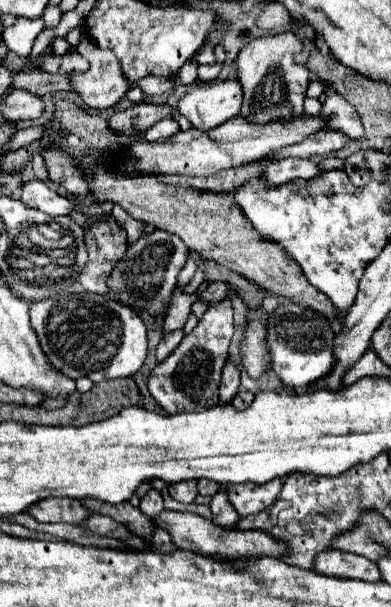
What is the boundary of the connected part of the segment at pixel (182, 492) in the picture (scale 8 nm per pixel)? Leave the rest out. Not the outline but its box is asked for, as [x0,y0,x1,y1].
[168,480,196,502]

